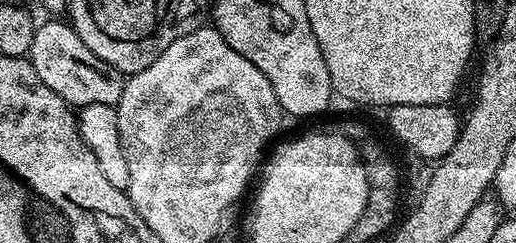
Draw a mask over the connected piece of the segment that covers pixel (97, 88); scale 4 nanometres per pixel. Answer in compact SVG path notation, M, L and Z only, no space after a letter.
M48 18L48 21L37 23L34 42L30 42L30 50L27 59L32 61L34 70L58 98L62 98L69 106L77 109L85 108L91 104L115 105L122 98L125 75L114 70L98 54L93 54L78 38L78 34L72 29L71 23L60 18Z

